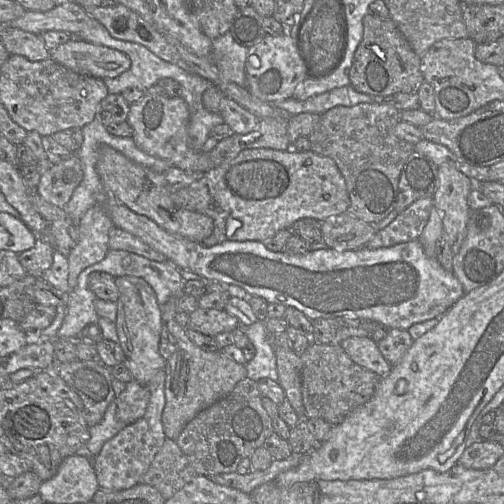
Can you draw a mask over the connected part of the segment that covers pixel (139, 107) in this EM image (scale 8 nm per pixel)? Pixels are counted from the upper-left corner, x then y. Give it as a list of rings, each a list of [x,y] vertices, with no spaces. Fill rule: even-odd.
[[[145,95],[131,103],[127,122],[133,128],[132,139],[144,153],[170,161],[174,167],[197,174],[197,162],[202,151],[194,151],[189,146],[188,124],[190,112],[182,97],[164,95]]]

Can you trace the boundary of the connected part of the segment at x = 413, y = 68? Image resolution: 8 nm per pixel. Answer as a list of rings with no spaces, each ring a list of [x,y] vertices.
[[[367,13],[363,18],[363,37],[353,57],[349,71],[351,86],[360,93],[389,96],[414,93],[424,81],[420,70],[420,57],[404,38],[394,21]]]

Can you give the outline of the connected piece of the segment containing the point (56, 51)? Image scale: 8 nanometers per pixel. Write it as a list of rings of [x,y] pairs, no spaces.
[[[72,35],[72,39],[49,51],[50,58],[69,70],[95,78],[114,78],[128,70],[131,60],[124,52],[107,46],[92,44]]]

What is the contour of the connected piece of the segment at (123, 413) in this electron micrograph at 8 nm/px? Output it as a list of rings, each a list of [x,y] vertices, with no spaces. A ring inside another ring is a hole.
[[[131,380],[125,390],[116,397],[117,417],[125,425],[138,421],[146,412],[150,399],[148,385]]]

